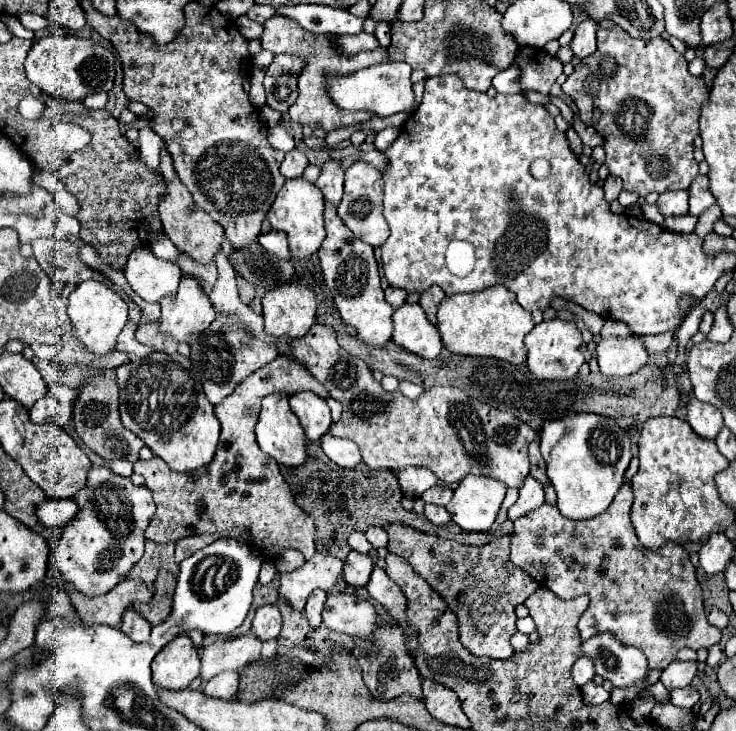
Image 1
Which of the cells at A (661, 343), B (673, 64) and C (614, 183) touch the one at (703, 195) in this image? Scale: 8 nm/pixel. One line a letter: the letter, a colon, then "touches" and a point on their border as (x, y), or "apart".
A: apart
B: touches (691, 181)
C: apart

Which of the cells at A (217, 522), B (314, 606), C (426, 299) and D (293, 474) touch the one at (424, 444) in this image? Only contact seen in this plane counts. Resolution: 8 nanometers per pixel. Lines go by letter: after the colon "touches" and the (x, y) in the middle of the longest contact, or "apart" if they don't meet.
A: touches (313, 375)
B: apart
C: apart
D: touches (379, 468)

